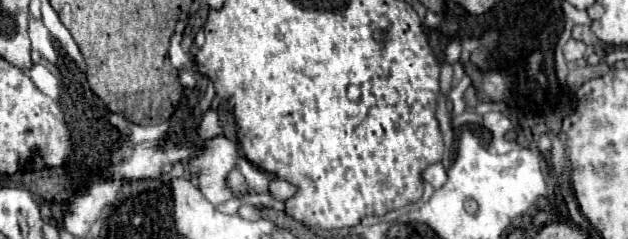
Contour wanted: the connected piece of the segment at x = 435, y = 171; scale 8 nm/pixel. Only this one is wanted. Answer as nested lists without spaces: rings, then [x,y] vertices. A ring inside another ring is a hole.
[[[433,164],[433,166],[429,166],[429,168],[423,170],[423,178],[425,178],[425,182],[429,182],[433,188],[439,188],[439,186],[445,184],[447,174],[445,174],[445,168],[443,168],[441,164]]]

